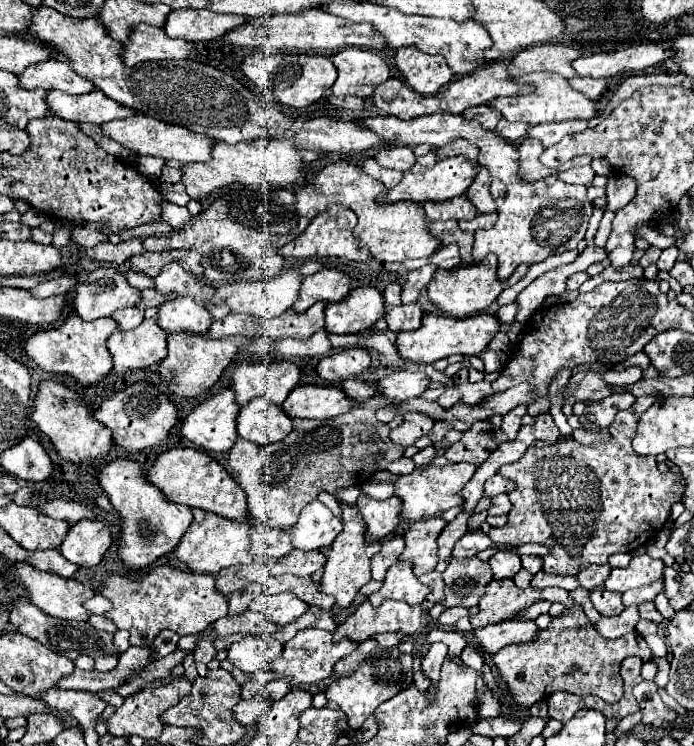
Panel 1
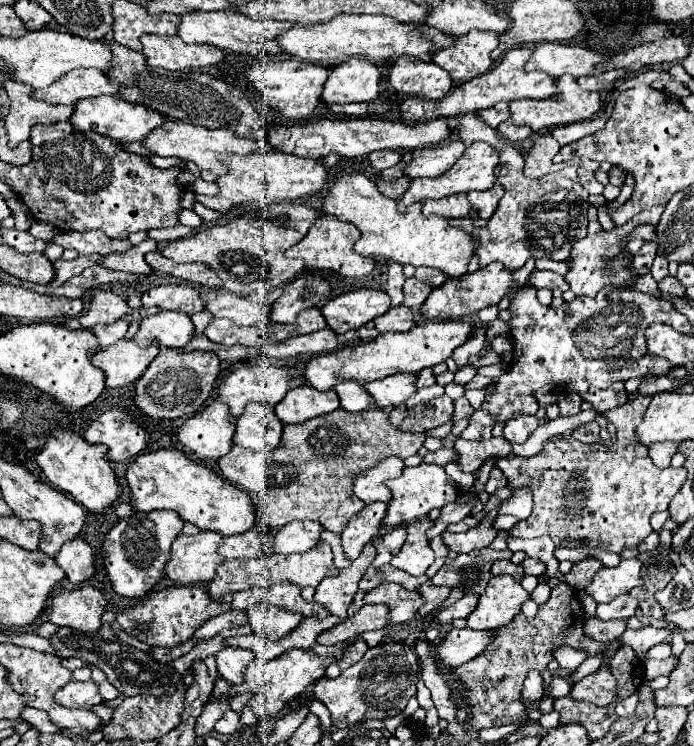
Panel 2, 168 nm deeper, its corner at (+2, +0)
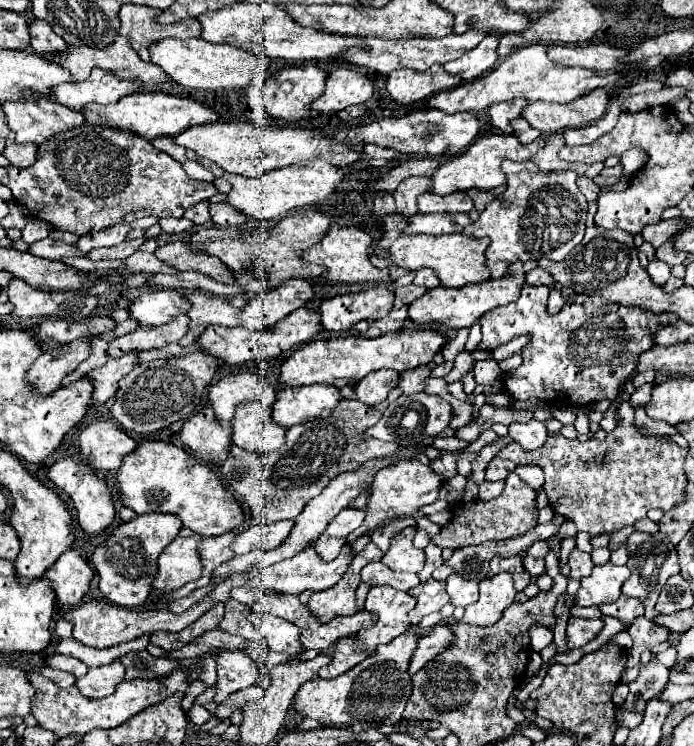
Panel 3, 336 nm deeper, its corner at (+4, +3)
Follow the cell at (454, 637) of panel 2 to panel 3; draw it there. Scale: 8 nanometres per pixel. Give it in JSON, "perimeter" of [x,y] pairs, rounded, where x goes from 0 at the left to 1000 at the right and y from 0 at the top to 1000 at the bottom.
{"perimeter":[[[641,834],[641,836],[624,839],[624,845],[612,850],[601,863],[589,890],[589,903],[604,901],[612,890],[618,890],[618,885],[624,885],[624,879],[633,879],[641,869],[647,869],[647,863],[653,863],[650,836]]]}

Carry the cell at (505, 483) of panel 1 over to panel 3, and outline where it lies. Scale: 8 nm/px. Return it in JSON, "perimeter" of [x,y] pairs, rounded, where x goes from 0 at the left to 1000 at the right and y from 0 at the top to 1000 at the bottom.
{"perimeter":[[[710,614],[710,619],[702,625],[699,630],[699,643],[702,646],[713,646],[713,643],[728,643],[739,630],[742,630],[742,619],[736,617],[719,617],[719,614]]]}

